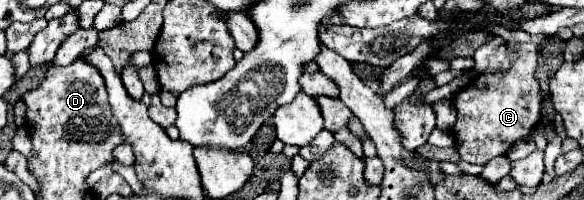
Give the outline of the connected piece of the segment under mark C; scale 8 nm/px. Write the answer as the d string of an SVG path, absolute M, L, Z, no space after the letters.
M511 44L515 48L515 62L509 72L505 74L479 74L465 90L457 92L453 106L457 110L457 122L453 128L453 136L457 142L457 152L461 160L475 162L475 164L487 164L491 158L505 154L515 140L531 136L533 128L541 122L541 88L535 78L537 70L537 58L539 58L539 46L535 44Z

